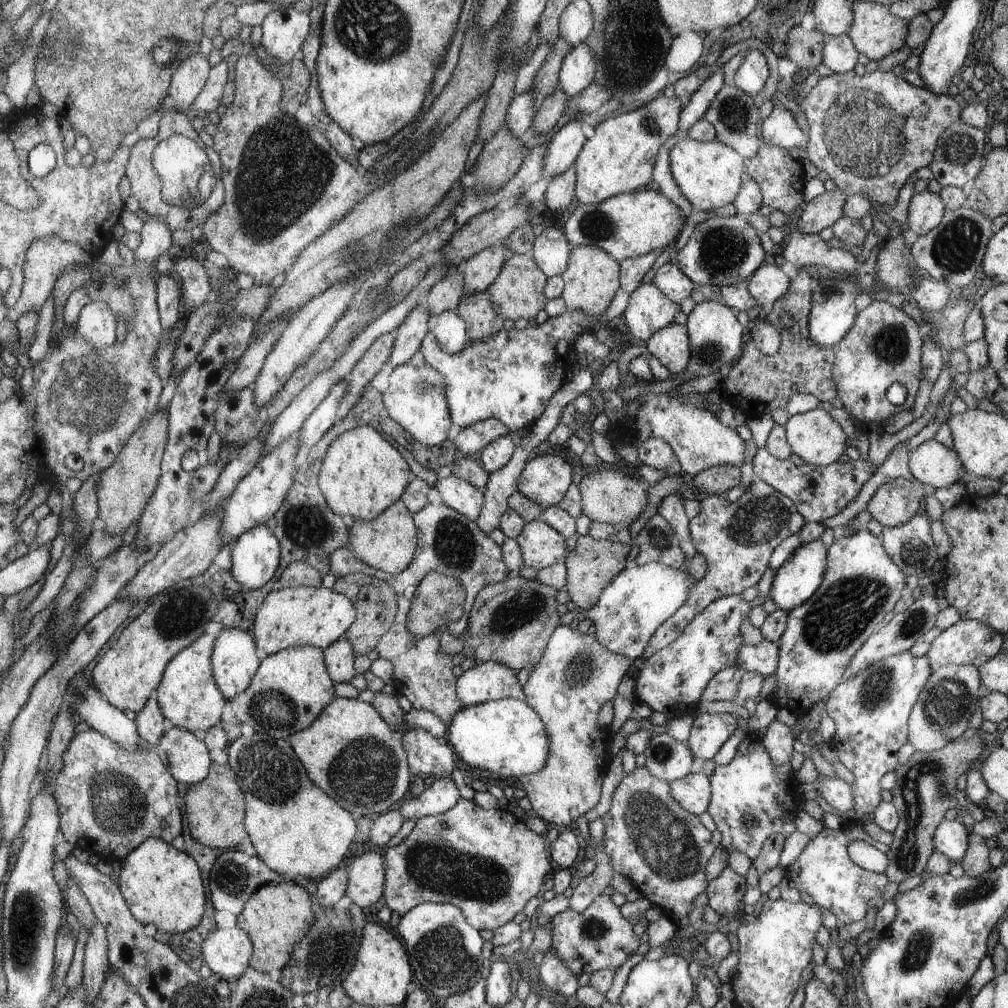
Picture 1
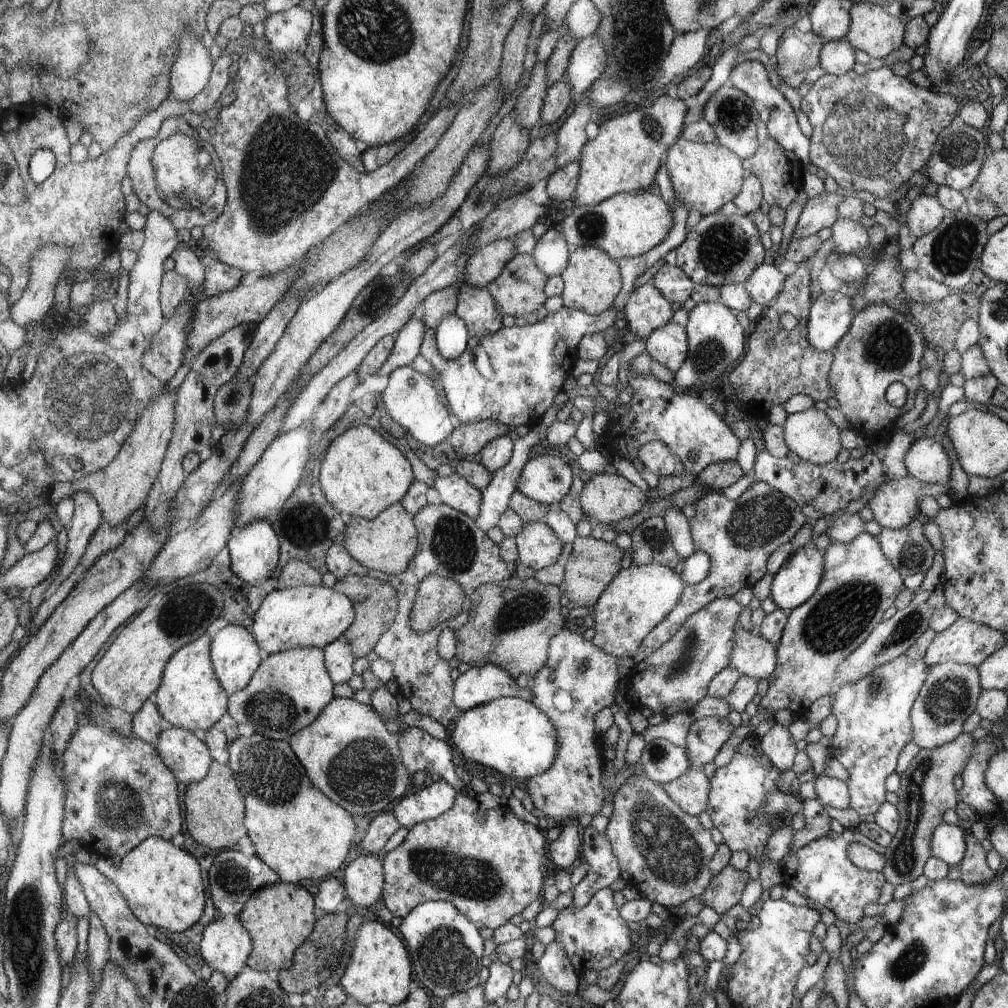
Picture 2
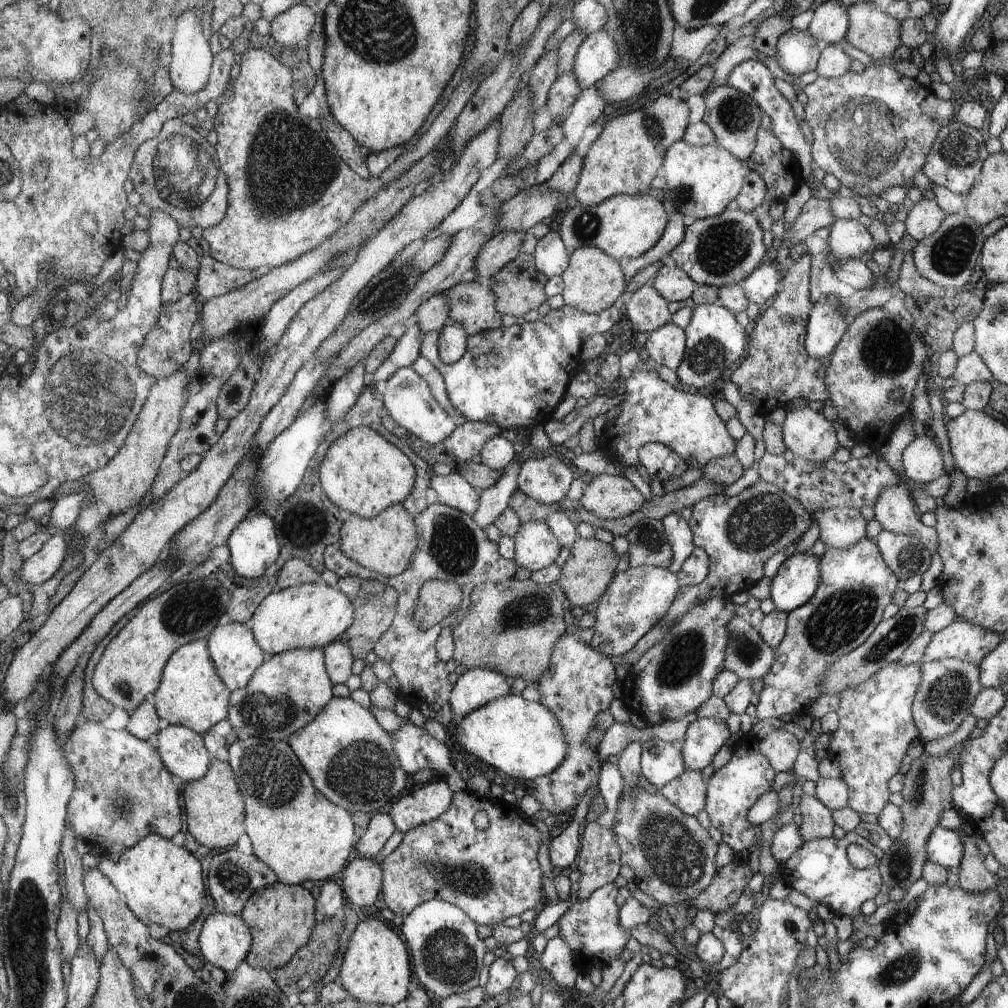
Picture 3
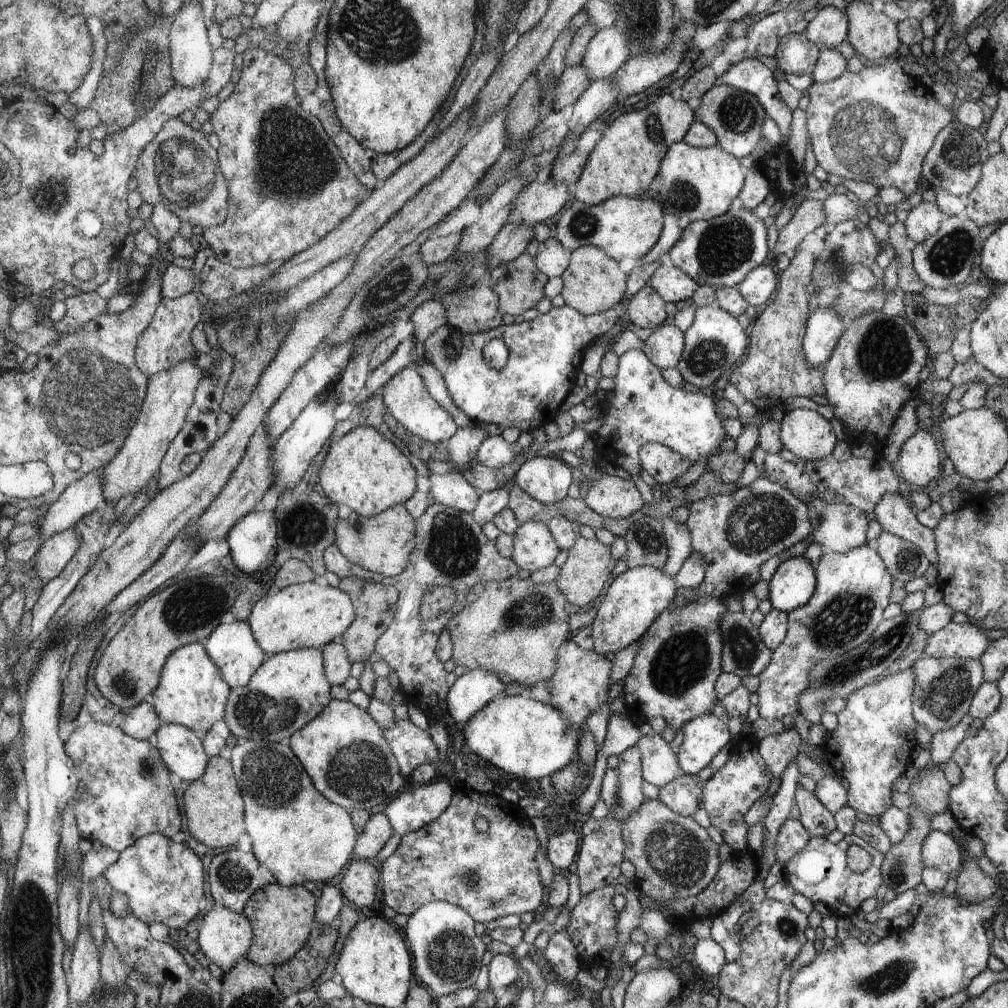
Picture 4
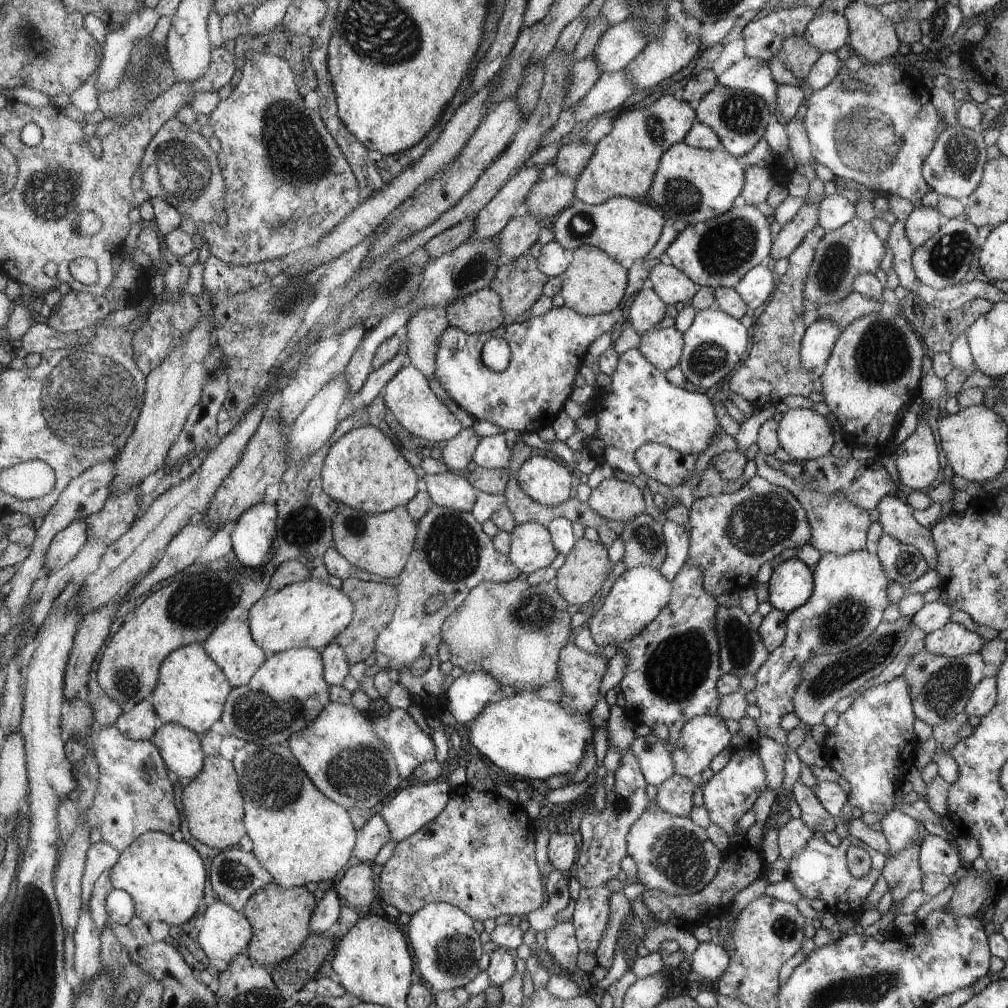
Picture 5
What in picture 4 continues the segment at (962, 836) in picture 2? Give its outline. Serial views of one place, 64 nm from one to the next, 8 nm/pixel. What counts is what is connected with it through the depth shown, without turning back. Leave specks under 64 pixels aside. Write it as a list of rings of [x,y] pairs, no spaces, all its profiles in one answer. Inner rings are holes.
[[[931,831],[924,840],[921,858],[925,868],[936,868],[950,876],[963,864],[963,848],[952,833]]]

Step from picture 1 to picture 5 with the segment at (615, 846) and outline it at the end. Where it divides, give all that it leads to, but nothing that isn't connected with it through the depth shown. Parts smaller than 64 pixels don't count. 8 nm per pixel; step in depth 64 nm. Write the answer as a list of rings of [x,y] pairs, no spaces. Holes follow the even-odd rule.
[[[652,803],[646,808],[646,812],[630,826],[630,832],[627,836],[627,856],[634,858],[638,870],[636,877],[638,883],[644,886],[644,889],[662,890],[675,896],[695,894],[701,892],[718,874],[720,868],[720,850],[710,842],[706,836],[706,830],[695,824],[691,817],[673,816],[671,813],[664,812]]]

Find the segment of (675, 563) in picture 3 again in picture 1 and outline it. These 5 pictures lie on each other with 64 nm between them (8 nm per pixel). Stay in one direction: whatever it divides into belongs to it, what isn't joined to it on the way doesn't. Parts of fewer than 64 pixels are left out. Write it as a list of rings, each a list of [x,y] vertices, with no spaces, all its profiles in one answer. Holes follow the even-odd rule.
[[[679,493],[670,494],[660,502],[658,512],[676,532],[682,552],[686,554],[687,558],[693,558],[697,551],[691,538],[690,521],[686,516],[683,500],[684,498]]]

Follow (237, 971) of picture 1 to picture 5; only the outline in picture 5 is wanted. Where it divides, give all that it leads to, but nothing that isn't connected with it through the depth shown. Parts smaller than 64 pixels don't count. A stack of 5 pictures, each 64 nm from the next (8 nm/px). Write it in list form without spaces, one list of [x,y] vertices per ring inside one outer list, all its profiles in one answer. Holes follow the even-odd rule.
[[[216,900],[204,907],[199,919],[198,943],[209,960],[232,962],[236,956],[247,953],[253,935],[246,914],[226,901]]]

